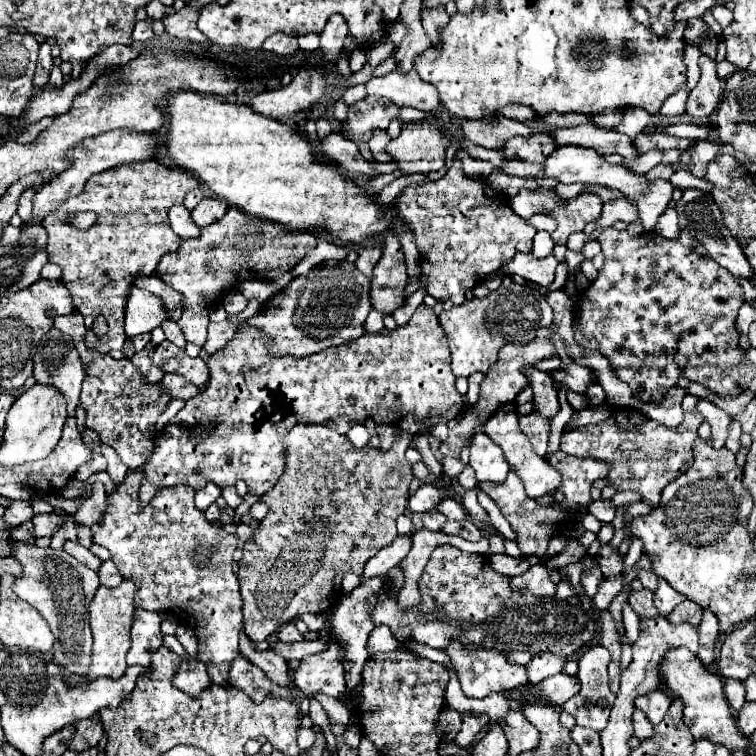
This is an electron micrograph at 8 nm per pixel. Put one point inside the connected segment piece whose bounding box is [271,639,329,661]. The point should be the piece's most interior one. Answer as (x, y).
(297, 650)

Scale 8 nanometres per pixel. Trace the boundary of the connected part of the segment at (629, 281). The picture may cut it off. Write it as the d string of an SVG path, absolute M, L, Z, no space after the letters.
M607 227L597 237L601 243L605 265L591 285L577 293L577 327L587 339L597 341L597 349L609 359L613 373L625 381L631 391L645 403L659 403L667 389L677 385L681 377L699 381L713 389L719 397L735 397L749 389L755 369L745 359L745 349L739 347L735 317L743 305L743 287L727 269L709 257L703 243L691 231L681 229L677 239L665 239L657 231L629 235Z

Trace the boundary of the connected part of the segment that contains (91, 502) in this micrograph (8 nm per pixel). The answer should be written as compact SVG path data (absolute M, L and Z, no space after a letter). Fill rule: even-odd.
M93 483L93 491L87 497L87 501L83 501L83 505L71 515L71 519L75 523L83 523L83 525L93 525L97 519L101 519L101 513L105 511L105 503L107 503L107 495L103 493L103 483Z

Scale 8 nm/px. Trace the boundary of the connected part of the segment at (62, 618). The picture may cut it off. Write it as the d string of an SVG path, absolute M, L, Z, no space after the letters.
M11 543L13 557L23 565L23 579L15 581L13 591L19 599L35 607L49 623L55 635L55 663L73 675L87 675L93 649L93 633L89 627L89 603L99 587L99 577L95 571L67 555L65 551L55 551L51 547L37 547L27 543Z

